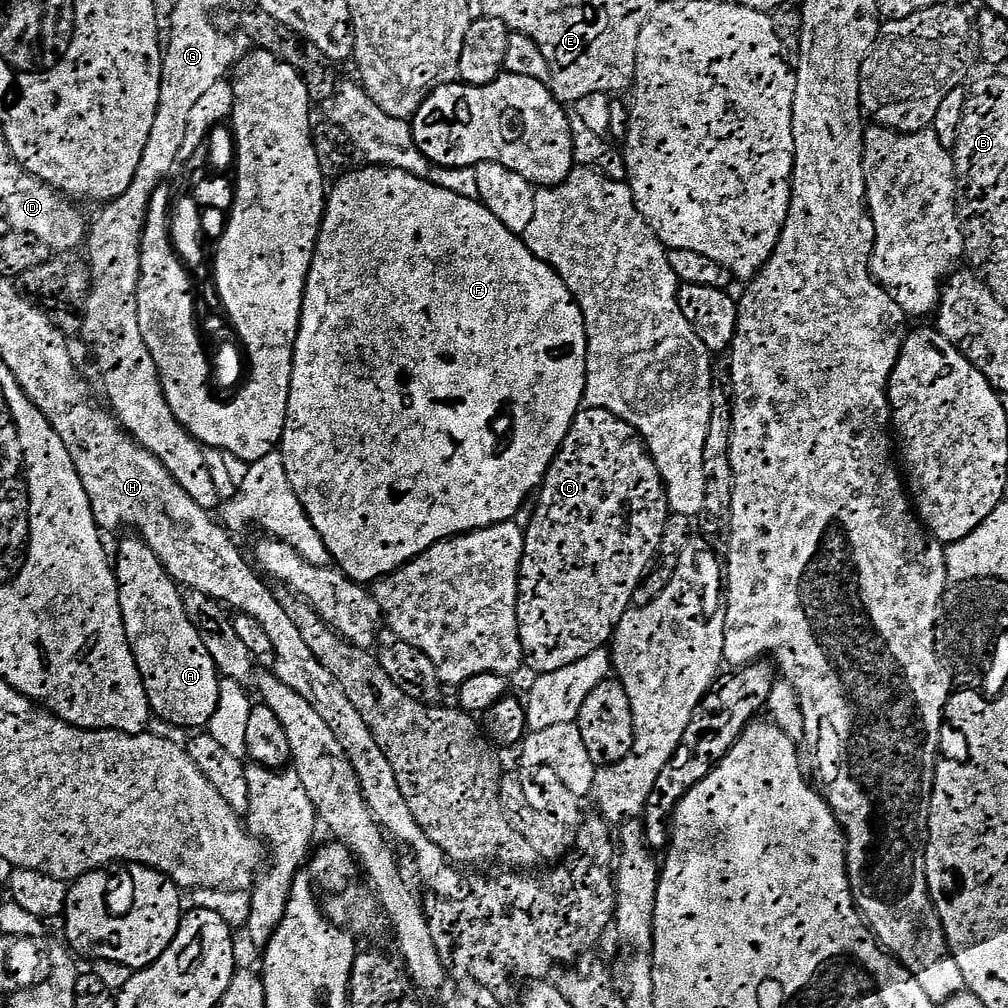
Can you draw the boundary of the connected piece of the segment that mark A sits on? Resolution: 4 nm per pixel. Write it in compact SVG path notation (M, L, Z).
M135 534L129 537L129 540L122 541L120 549L114 552L114 571L126 634L144 683L148 704L157 717L160 715L162 719L169 720L172 724L185 724L188 728L196 728L192 730L203 729L218 706L222 677L216 671L214 658L210 658L206 646L202 646L198 630L194 630L190 618L186 618L184 598L176 581L162 566L154 550L146 546L144 540Z

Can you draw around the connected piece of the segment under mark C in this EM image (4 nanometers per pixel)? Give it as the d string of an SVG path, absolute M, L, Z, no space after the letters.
M587 415L577 416L570 426L538 489L534 512L526 524L516 617L524 664L532 674L562 670L611 641L618 622L632 608L634 590L653 567L662 534L670 523L660 475L644 446L619 436L603 424L603 419Z

